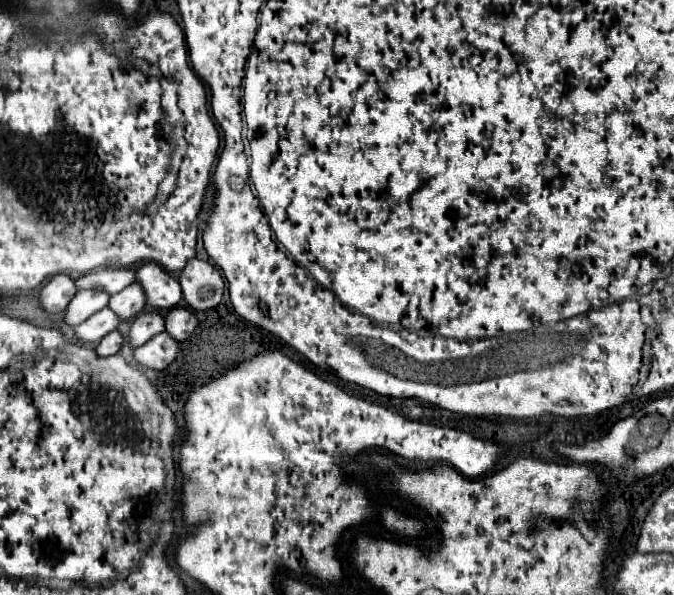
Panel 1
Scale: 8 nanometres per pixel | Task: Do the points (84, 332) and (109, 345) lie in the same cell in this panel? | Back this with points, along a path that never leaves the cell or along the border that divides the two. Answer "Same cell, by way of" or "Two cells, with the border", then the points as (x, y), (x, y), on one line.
Two cells, with the border (94, 345), (98, 344), (98, 342), (105, 335), (112, 333), (114, 330), (117, 330)

